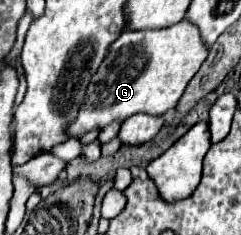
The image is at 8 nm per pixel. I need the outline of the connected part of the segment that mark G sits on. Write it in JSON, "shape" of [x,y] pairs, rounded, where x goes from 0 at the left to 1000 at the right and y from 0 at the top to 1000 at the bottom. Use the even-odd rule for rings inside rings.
{"shape":[[[743,89],[651,132],[510,132],[452,200],[427,268],[378,319],[320,506],[270,549],[278,591],[336,591],[386,549],[427,549],[469,515],[519,515],[560,481],[668,498],[726,464],[776,353],[859,243],[809,106]]]}

